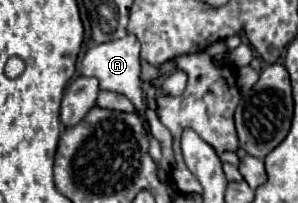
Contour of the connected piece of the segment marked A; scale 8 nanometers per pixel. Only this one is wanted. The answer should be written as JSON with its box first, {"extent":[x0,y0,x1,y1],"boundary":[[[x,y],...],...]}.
{"extent":[81,34,145,116],"boundary":[[[127,34],[121,40],[111,40],[111,42],[103,42],[103,44],[97,44],[93,48],[89,48],[87,54],[83,56],[81,74],[97,78],[101,90],[119,92],[119,94],[127,96],[133,102],[135,110],[141,112],[141,116],[145,114],[145,100],[143,100],[141,80],[139,80],[139,74],[141,74],[141,66],[139,66],[139,42],[137,42],[135,36]]]}

